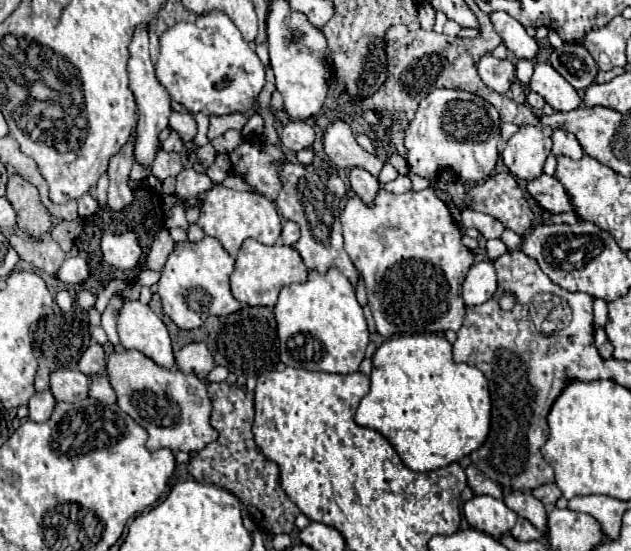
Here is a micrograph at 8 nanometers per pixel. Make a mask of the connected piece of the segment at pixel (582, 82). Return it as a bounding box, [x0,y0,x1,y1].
[548,43,598,93]

